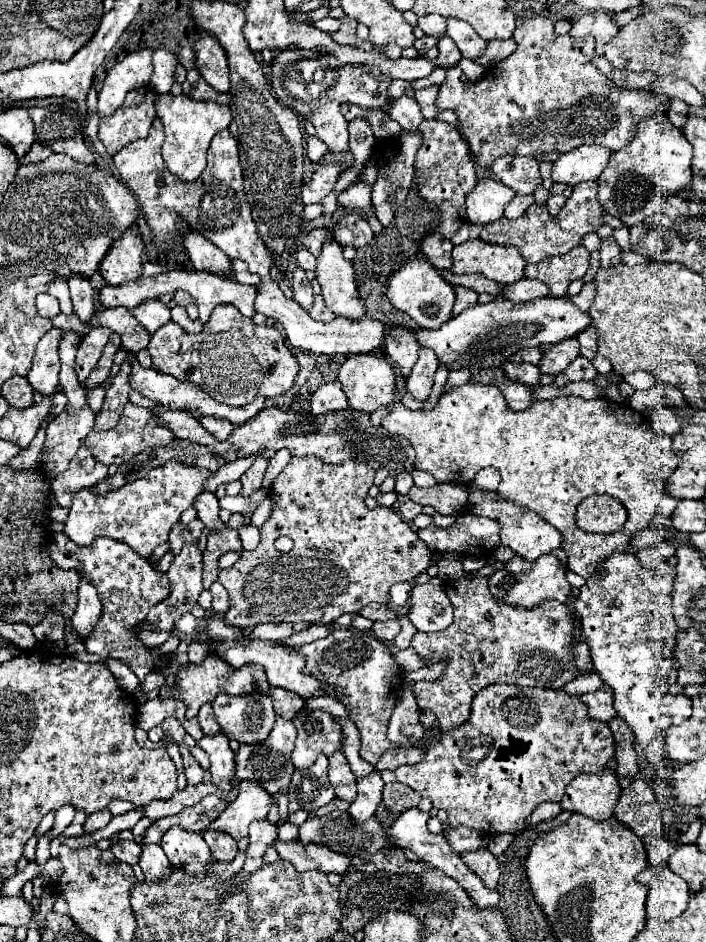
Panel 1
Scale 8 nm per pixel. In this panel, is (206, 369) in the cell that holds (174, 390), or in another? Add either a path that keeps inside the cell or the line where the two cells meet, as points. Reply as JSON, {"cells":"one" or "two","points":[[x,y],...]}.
{"cells":"two","points":[[153,368],[156,372],[172,375],[178,378],[179,381],[193,382],[199,385],[207,395],[211,395],[217,401],[226,404]]}

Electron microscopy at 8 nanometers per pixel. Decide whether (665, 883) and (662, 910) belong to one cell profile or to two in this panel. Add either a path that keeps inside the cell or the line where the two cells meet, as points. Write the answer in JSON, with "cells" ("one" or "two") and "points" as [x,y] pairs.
{"cells":"one","points":[[662,898]]}

